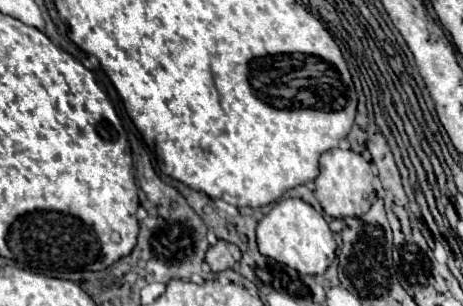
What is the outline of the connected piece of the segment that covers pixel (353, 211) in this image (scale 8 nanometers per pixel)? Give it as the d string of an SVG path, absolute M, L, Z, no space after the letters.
M331 149L321 155L319 161L319 177L315 179L315 197L321 203L323 211L329 217L345 219L345 217L361 217L369 211L373 201L373 171L371 165L351 149Z

